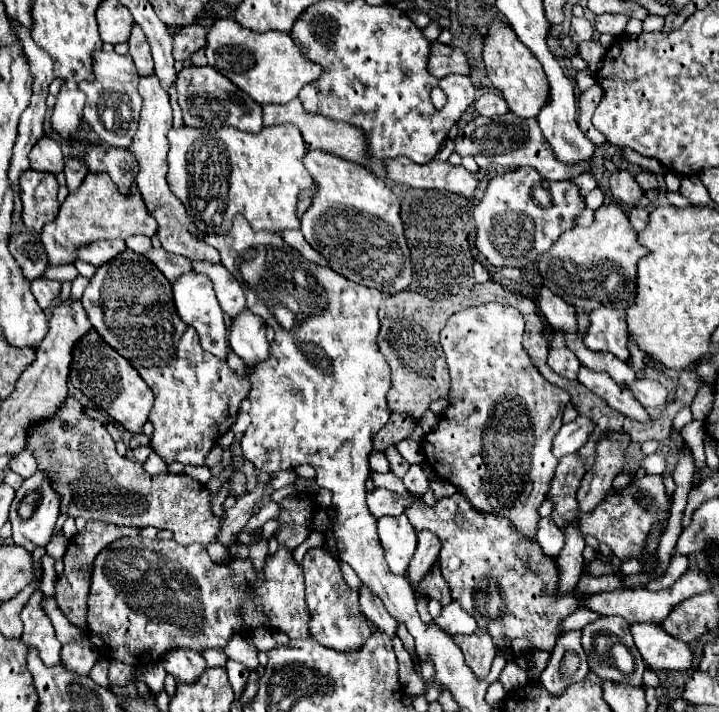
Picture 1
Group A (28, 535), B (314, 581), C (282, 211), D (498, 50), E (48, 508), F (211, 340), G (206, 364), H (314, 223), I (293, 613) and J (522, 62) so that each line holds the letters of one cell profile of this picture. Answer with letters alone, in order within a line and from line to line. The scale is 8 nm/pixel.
A E
B
C
D J
F
G
H
I

